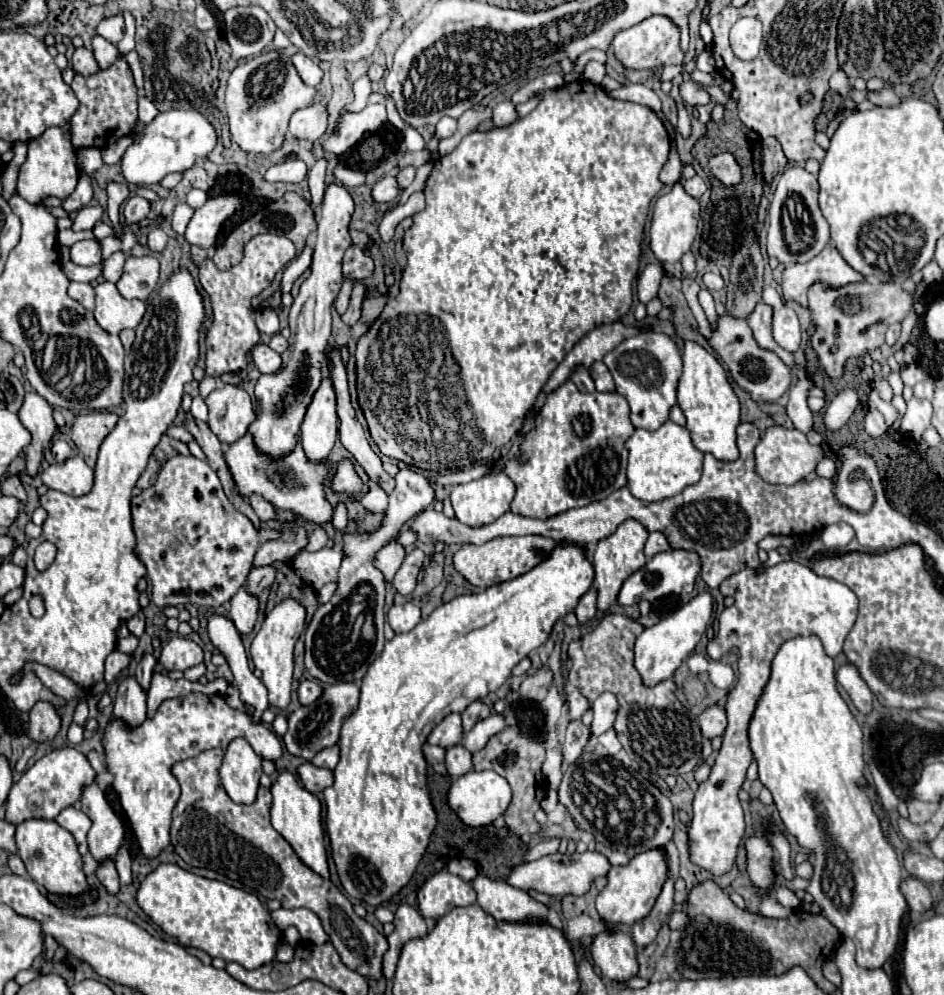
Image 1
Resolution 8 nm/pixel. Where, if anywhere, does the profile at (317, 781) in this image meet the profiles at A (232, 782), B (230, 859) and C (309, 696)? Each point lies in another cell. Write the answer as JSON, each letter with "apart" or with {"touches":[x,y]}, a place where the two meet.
{"A":"apart","B":"apart","C":"apart"}

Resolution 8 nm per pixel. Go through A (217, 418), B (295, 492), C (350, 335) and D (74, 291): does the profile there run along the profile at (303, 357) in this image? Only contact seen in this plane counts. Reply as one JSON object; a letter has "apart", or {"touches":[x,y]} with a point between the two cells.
{"A":{"touches":[254,417]},"B":{"touches":[256,448]},"C":{"touches":[331,323]},"D":"apart"}

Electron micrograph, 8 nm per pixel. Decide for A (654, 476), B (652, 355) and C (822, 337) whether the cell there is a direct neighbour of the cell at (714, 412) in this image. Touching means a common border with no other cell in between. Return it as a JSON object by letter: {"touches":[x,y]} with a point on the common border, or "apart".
{"A":{"touches":[691,440]},"B":{"touches":[679,377]},"C":"apart"}

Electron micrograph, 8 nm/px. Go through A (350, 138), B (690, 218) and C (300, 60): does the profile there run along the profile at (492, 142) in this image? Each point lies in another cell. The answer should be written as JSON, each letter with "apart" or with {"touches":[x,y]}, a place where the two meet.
{"A":"apart","B":{"touches":[651,210]},"C":"apart"}

